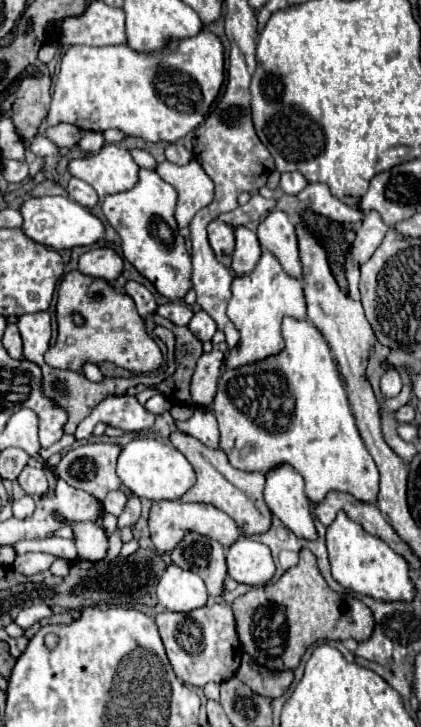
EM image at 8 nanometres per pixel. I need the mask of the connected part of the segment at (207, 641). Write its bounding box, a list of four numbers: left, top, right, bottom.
[156,602,242,688]

